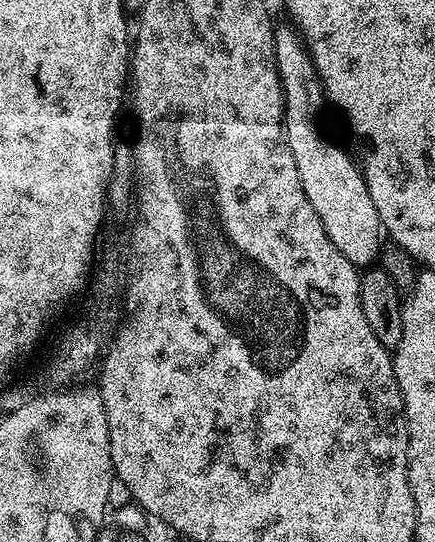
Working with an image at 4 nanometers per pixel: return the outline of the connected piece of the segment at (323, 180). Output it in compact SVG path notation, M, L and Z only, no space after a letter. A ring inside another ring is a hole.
M275 26L274 52L286 110L286 144L292 153L292 161L296 161L300 185L304 185L304 193L312 209L316 209L316 217L320 217L320 225L324 225L328 241L332 241L332 245L354 267L369 268L379 258L384 246L382 222L376 213L376 205L372 205L372 195L368 193L368 185L362 180L361 170L355 160L351 156L350 160L342 148L322 136L318 118L322 115L322 103L324 107L324 92L306 40L293 26Z

